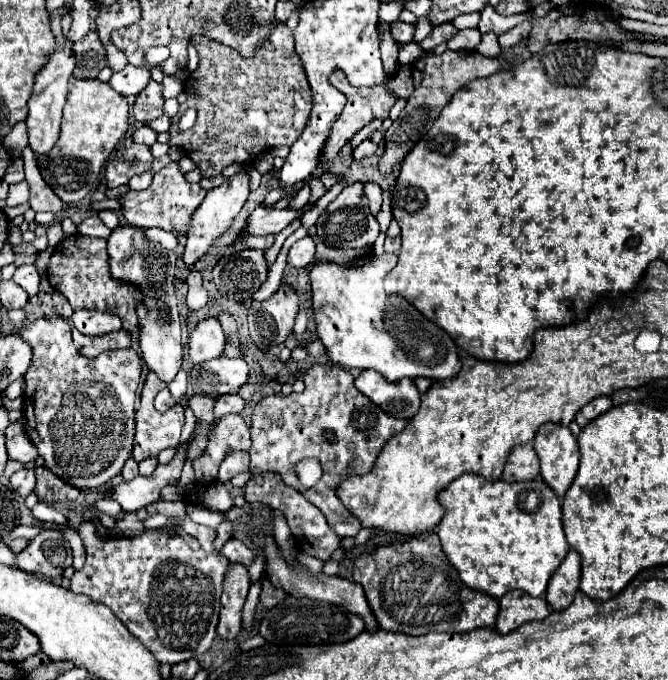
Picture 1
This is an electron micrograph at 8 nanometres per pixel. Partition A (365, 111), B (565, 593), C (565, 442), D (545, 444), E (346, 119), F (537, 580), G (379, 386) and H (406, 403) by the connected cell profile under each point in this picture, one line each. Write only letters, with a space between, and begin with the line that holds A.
A E
B
C D
F
G H

